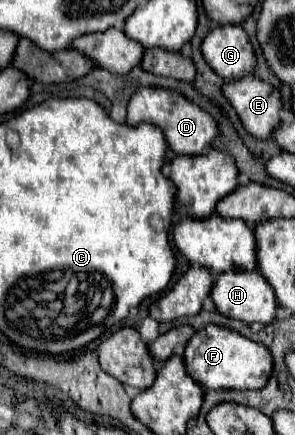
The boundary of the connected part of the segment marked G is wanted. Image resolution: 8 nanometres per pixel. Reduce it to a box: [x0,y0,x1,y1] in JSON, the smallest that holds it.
[200,25,256,81]

